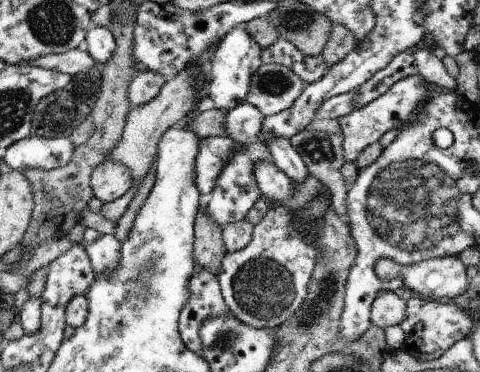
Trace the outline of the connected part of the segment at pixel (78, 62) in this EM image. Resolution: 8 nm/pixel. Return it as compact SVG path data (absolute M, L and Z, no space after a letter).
M82 48L57 55L44 55L35 61L26 62L32 66L56 69L70 76L97 69L98 63Z

